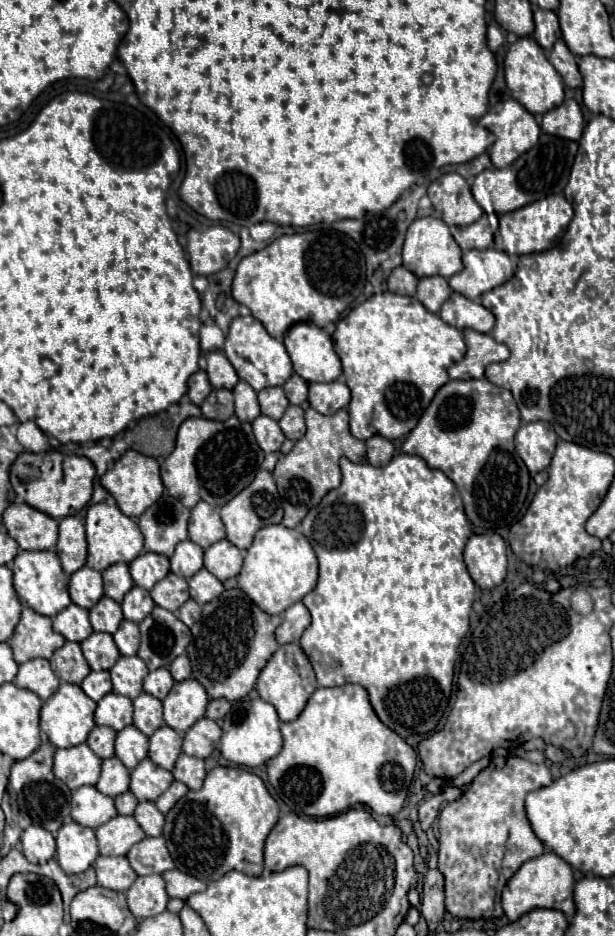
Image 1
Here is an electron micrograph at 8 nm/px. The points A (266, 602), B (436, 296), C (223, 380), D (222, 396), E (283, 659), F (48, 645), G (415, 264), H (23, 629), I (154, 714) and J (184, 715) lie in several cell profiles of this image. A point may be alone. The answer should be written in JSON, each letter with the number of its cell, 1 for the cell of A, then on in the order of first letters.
{"A":1,"B":2,"C":3,"D":4,"E":5,"F":6,"G":7,"H":6,"I":8,"J":9}

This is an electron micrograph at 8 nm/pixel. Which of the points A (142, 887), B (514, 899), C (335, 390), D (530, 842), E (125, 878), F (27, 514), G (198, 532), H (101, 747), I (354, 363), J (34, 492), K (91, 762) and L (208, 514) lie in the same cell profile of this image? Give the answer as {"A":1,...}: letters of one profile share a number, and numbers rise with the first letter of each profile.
{"A":1,"B":2,"C":3,"D":4,"E":5,"F":6,"G":7,"H":8,"I":9,"J":10,"K":11,"L":7}

